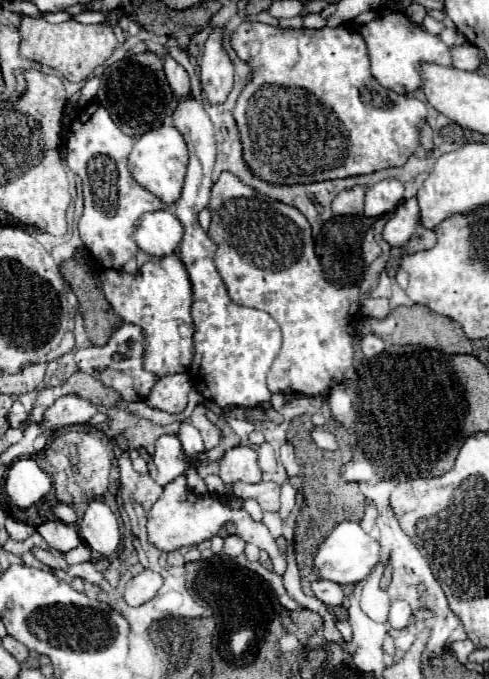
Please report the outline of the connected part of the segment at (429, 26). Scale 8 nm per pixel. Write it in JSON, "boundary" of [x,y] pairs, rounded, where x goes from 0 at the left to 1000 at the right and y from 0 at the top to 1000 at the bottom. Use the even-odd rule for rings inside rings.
{"boundary":[[[873,21],[869,29],[865,29],[865,41],[869,41],[869,47],[877,47],[877,50],[902,50],[902,47],[910,44],[910,35]]]}

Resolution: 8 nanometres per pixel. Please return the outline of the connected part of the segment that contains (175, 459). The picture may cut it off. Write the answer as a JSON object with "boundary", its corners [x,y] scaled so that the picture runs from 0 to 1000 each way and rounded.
{"boundary":[[[350,639],[329,642],[317,654],[313,677],[301,686],[305,686],[305,701],[329,716],[370,701],[378,695],[378,669],[370,663],[366,645]]]}

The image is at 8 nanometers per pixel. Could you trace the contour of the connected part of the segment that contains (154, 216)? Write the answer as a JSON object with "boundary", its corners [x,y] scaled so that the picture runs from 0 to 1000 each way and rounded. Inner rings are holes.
{"boundary":[[[350,309],[301,312],[280,327],[272,351],[280,362],[309,377],[342,377],[362,371],[374,348],[374,330]]]}

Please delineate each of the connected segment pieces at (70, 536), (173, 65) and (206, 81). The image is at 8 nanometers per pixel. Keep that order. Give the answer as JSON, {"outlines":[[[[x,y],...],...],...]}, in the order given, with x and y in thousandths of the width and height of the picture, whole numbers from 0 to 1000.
{"outlines":[[[[100,766],[92,772],[84,772],[76,778],[76,784],[92,792],[92,798],[100,801],[100,807],[125,813],[125,816],[137,816],[141,810],[157,807],[162,804],[162,786],[149,775],[125,769],[125,766]]],[[[337,82],[337,109],[342,109],[342,121],[354,130],[354,138],[362,144],[374,144],[387,138],[387,112],[382,106],[346,82]]],[[[436,44],[419,65],[407,115],[427,153],[456,153],[476,127],[476,94],[452,68],[452,44]]]]}

